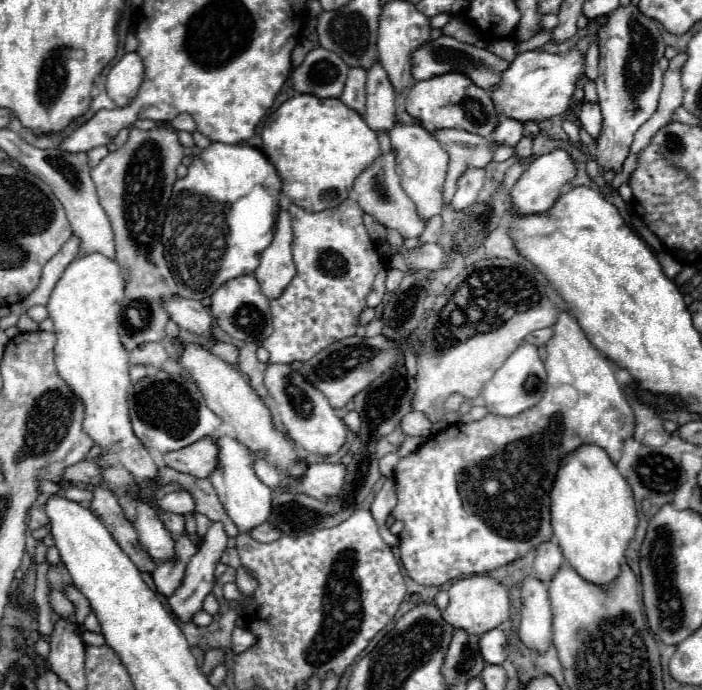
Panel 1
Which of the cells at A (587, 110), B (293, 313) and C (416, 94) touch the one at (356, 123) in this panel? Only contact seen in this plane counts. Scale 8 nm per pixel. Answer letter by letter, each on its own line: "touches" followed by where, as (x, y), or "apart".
A: apart
B: touches (319, 210)
C: apart

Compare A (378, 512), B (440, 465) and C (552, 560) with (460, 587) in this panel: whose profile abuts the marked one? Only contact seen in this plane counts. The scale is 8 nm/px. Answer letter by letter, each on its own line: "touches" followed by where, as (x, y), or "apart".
A: apart
B: touches (467, 576)
C: apart

